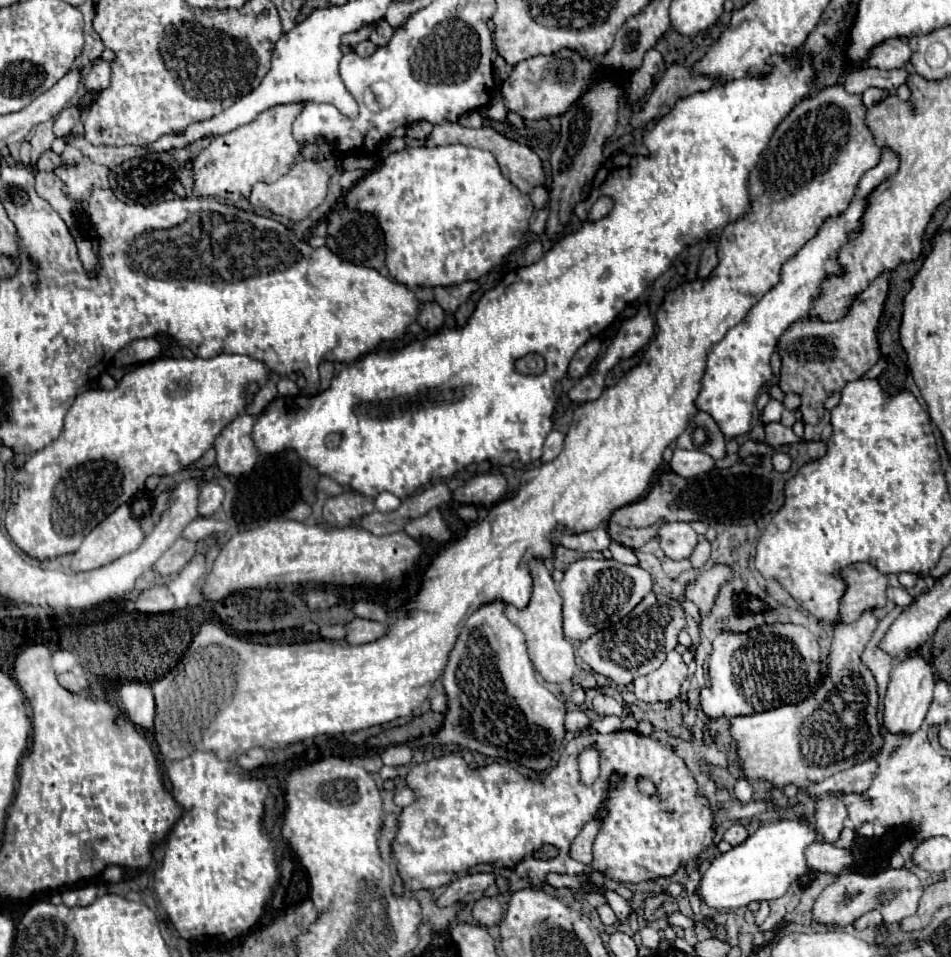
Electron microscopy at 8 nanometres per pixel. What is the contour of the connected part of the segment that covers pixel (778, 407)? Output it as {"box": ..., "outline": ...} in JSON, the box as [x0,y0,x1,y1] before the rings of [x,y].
{"box":[759,398,783,424],"outline":[[[771,398],[771,400],[767,402],[767,406],[763,408],[763,412],[759,414],[759,420],[761,420],[763,424],[769,424],[769,422],[779,422],[779,420],[781,420],[781,412],[783,412],[783,404],[781,404],[779,400]]]}

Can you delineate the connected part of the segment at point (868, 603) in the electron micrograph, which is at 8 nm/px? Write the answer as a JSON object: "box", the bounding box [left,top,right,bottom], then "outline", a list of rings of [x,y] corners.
{"box":[839,564,887,622],"outline":[[[851,564],[839,572],[847,584],[847,592],[839,604],[839,620],[855,622],[865,610],[885,606],[887,596],[887,578],[871,564]]]}

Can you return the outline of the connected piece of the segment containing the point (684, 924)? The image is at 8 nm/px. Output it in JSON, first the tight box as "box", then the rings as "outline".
{"box":[667,912,695,928],"outline":[[[669,912],[667,922],[669,922],[669,926],[681,926],[681,928],[693,928],[695,926],[695,922],[691,918],[683,916],[681,912]]]}

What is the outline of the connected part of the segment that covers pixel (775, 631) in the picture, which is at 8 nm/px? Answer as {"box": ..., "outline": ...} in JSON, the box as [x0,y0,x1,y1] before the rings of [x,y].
{"box":[701,622,825,720],"outline":[[[791,622],[761,624],[751,632],[721,632],[713,640],[713,652],[709,656],[709,682],[701,688],[701,708],[709,720],[749,716],[779,708],[783,704],[799,704],[805,700],[823,680],[825,664],[821,662],[821,650],[817,638],[805,628]]]}

